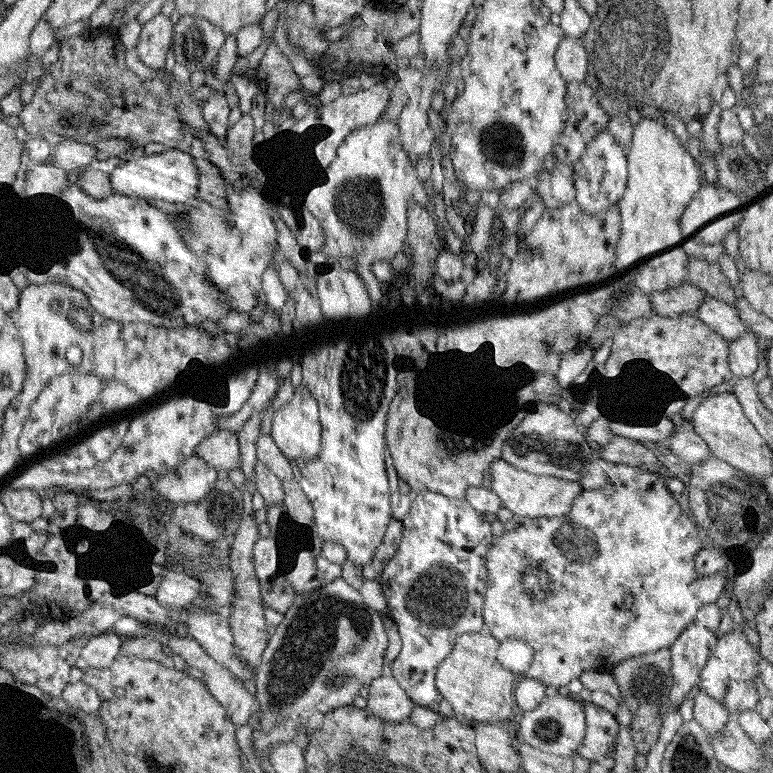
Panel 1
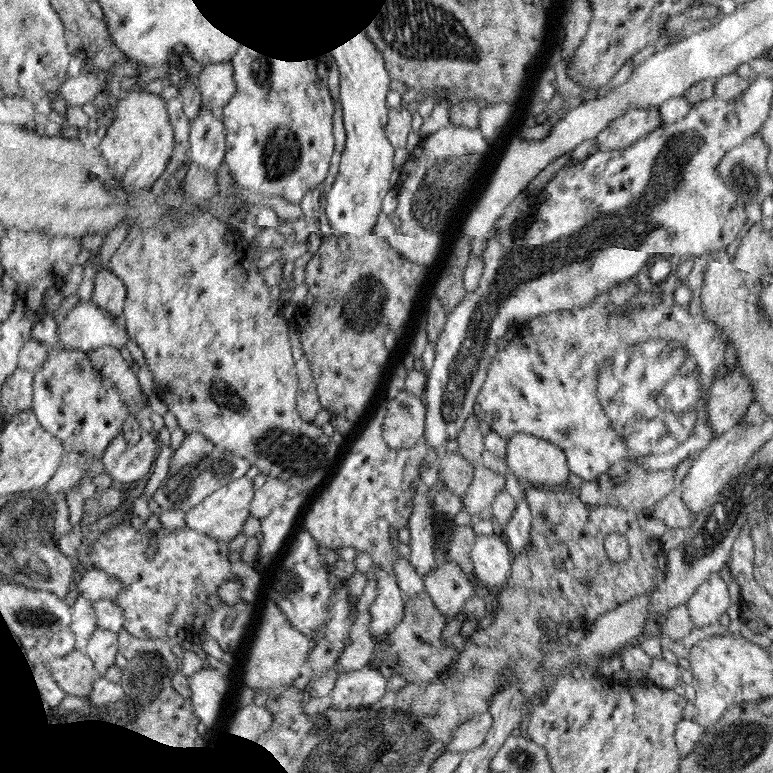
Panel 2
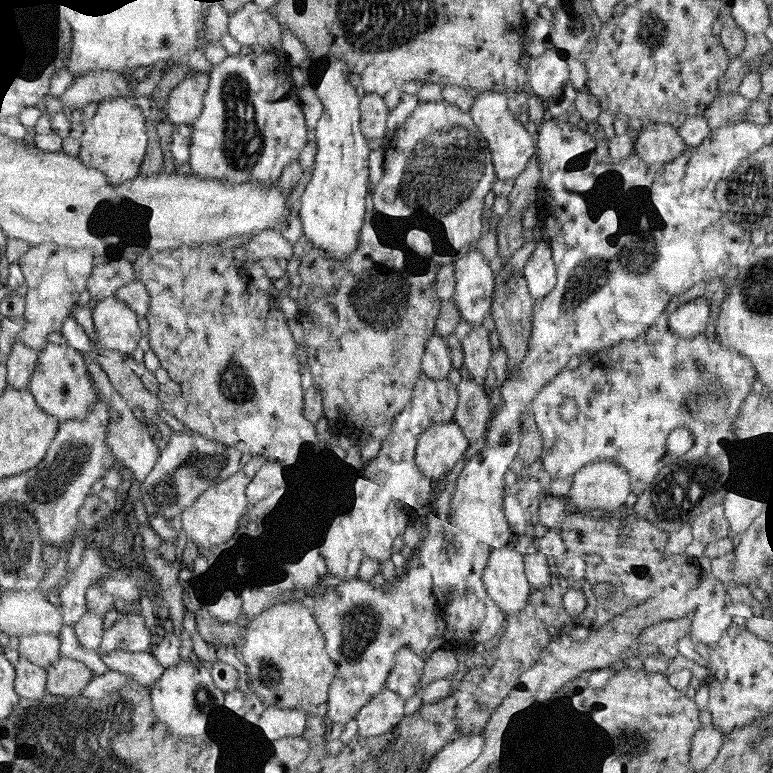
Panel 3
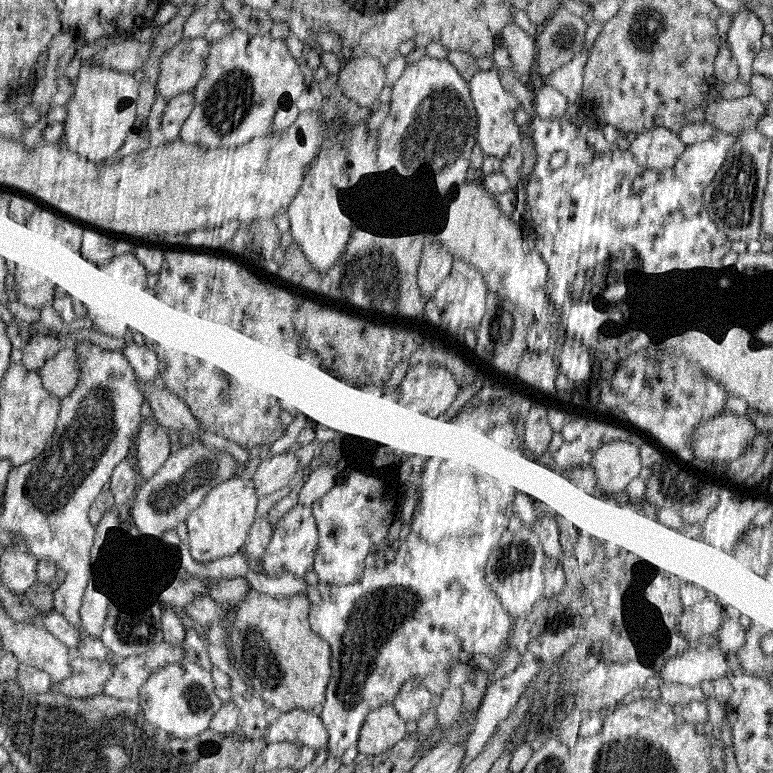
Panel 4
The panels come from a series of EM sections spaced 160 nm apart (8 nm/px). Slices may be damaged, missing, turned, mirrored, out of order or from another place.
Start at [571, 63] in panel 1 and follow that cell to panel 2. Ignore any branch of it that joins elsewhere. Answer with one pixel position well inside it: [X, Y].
[216, 81]

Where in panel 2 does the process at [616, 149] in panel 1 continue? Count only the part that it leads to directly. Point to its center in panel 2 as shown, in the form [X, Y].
[205, 145]

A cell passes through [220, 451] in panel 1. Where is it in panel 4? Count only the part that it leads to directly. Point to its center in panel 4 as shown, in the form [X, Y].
[617, 464]

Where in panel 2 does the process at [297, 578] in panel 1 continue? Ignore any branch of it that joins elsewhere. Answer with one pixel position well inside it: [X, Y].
[486, 483]

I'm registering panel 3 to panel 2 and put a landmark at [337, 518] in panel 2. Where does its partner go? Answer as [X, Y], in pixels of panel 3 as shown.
[360, 534]

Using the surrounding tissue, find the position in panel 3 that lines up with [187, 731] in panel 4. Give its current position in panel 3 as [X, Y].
[186, 726]

